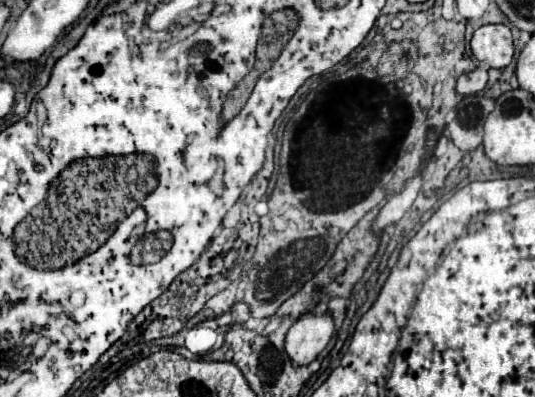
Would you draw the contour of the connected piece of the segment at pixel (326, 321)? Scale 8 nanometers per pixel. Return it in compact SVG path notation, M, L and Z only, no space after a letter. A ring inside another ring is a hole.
M305 314L285 336L285 352L297 366L311 364L327 346L333 334L333 322L327 314Z

